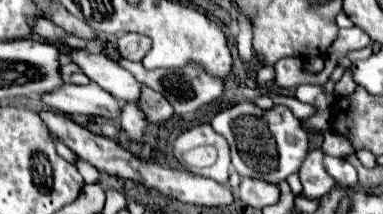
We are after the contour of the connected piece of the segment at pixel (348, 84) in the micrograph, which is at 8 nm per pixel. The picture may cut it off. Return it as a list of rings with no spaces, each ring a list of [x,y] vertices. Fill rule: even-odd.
[[[347,68],[341,79],[335,84],[336,96],[347,96],[352,94],[356,88],[356,83],[353,80],[352,72]]]

